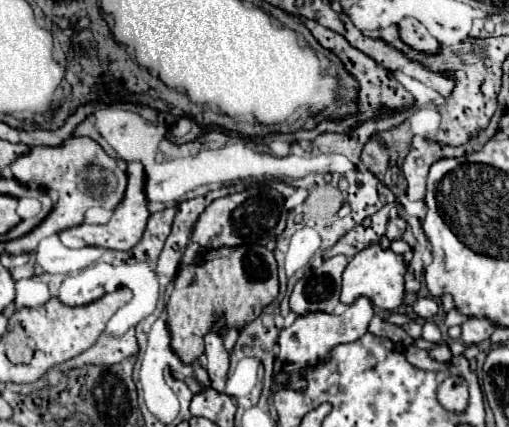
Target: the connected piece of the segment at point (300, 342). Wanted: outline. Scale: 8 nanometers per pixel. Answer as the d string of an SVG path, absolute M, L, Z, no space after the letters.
M367 297L355 299L351 305L347 305L345 313L333 315L325 311L315 311L307 315L297 315L293 325L281 329L279 333L279 361L285 363L285 371L291 375L289 377L289 387L301 389L305 387L305 381L299 375L301 367L315 365L317 359L325 359L325 355L337 345L337 343L351 343L357 341L361 335L367 333L367 325L373 317L373 305Z

